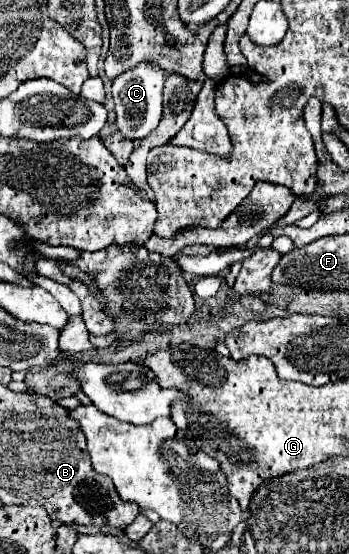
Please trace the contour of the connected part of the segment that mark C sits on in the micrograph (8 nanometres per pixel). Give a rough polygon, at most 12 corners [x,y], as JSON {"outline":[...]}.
{"outline":[[150,63],[112,81],[116,127],[140,141],[158,127],[164,71]]}

